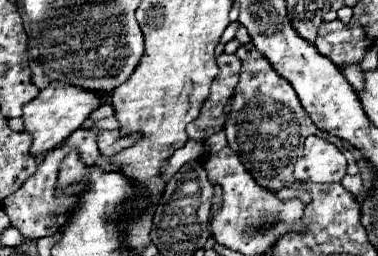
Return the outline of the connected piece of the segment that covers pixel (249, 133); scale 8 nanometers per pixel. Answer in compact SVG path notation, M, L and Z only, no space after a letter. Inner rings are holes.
M252 43L242 45L236 51L236 55L242 59L242 71L238 87L234 89L232 111L224 125L228 147L240 157L248 173L262 187L278 192L292 185L292 143L304 143L308 131L310 135L318 135L322 139L328 139L330 143L344 143L344 141L320 131L312 123L308 113L304 113L304 107L300 105L292 85L272 69L266 57ZM266 147L280 147L280 149L266 149Z

